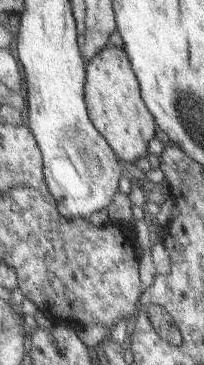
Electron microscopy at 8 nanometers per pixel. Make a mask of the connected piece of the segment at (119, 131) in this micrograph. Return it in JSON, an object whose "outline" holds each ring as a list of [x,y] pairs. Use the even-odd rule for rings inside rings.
{"outline":[[[111,44],[104,46],[87,62],[86,98],[91,120],[108,141],[111,149],[122,160],[132,164],[142,157],[148,149],[148,141],[154,137],[155,118],[144,107],[141,95],[138,95],[138,79],[134,71],[130,71],[131,62],[126,59],[122,48]]]}

